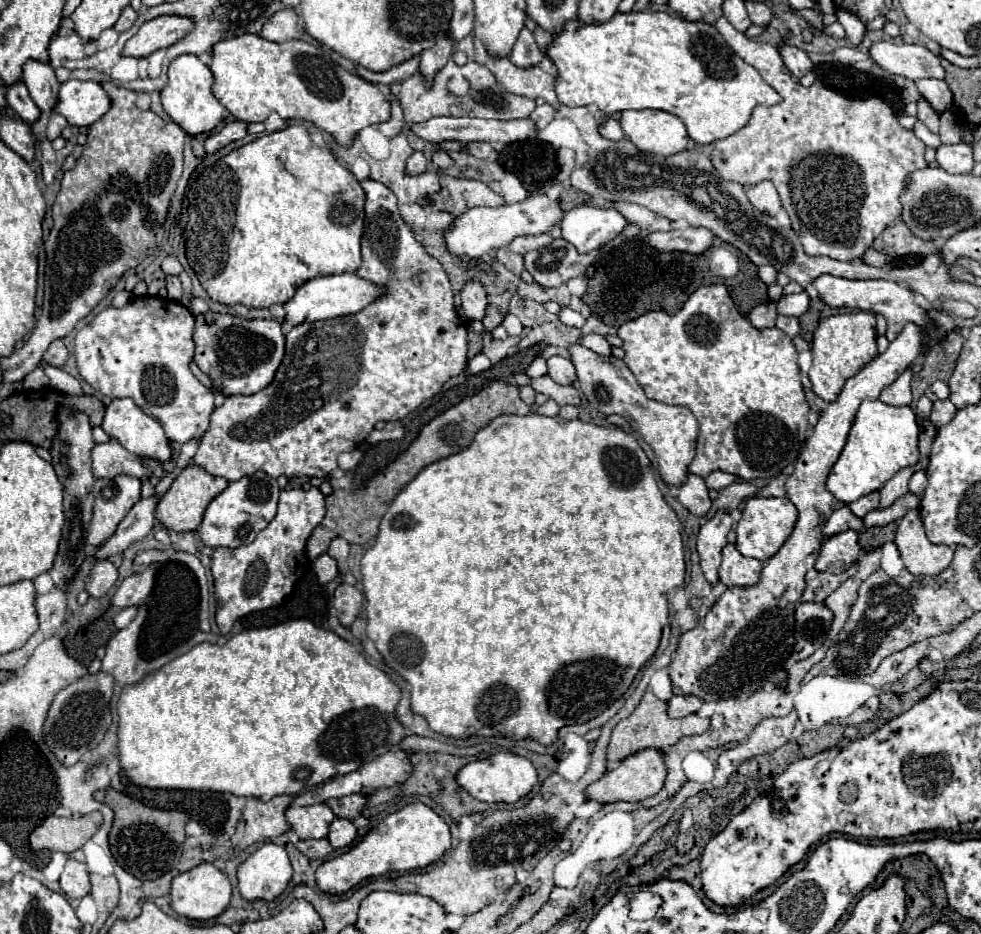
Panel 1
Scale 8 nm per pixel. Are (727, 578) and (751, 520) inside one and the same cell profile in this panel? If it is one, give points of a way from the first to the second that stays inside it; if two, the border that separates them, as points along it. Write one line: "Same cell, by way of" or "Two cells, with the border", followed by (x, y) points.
Two cells, with the border (735, 544), (736, 548), (738, 549), (738, 552), (740, 552), (742, 556), (747, 556), (748, 558), (755, 558), (756, 560), (761, 560), (763, 563)

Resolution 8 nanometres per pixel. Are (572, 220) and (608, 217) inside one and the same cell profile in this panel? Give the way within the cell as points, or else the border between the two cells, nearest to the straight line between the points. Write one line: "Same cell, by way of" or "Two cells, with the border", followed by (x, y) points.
Same cell, by way of (590, 221)

